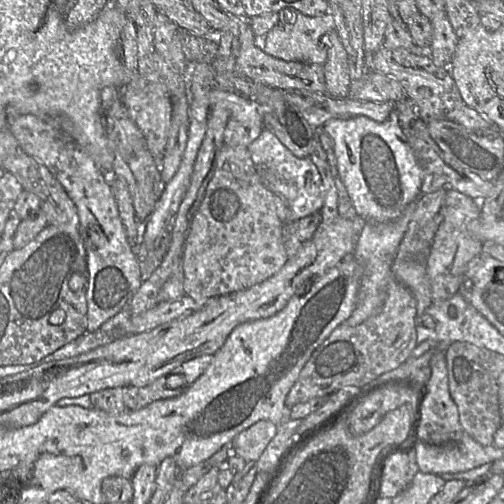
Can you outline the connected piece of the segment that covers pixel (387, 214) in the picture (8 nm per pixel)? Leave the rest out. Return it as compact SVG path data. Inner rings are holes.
M396 110L383 122L358 116L330 120L319 130L333 140L337 178L345 186L356 214L368 223L398 219L422 194L425 172L408 144Z

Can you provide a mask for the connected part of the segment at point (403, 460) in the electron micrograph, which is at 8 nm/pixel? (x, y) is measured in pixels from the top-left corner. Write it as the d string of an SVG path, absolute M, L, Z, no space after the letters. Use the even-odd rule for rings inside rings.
M414 450L390 456L381 476L380 497L392 499L404 490L419 472Z

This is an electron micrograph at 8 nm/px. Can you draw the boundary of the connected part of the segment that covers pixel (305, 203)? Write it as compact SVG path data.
M268 129L247 148L262 184L275 196L277 213L285 225L319 214L326 192L319 170L309 157L294 156Z

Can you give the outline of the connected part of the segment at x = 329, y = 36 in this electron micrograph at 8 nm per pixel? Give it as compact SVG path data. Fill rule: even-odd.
M334 31L324 34L320 42L327 50L327 60L322 65L326 83L325 95L333 99L344 99L352 84L347 50Z

